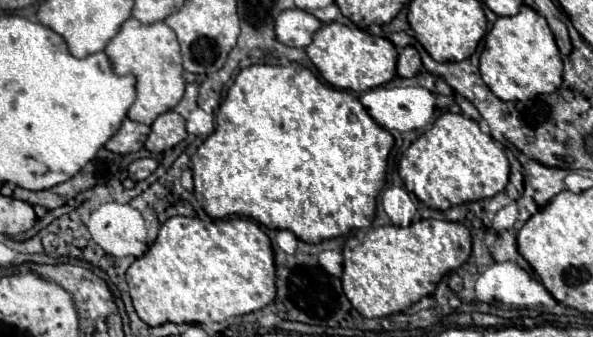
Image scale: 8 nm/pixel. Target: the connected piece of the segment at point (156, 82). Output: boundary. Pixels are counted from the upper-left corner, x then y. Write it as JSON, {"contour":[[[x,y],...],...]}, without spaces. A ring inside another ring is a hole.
{"contour":[[[130,17],[118,35],[106,45],[104,53],[110,57],[114,71],[118,75],[134,75],[136,77],[136,101],[128,111],[128,119],[152,125],[154,119],[162,113],[172,111],[184,95],[186,81],[184,81],[184,67],[182,67],[182,53],[174,31],[166,23],[152,23],[144,25],[138,19]]]}

